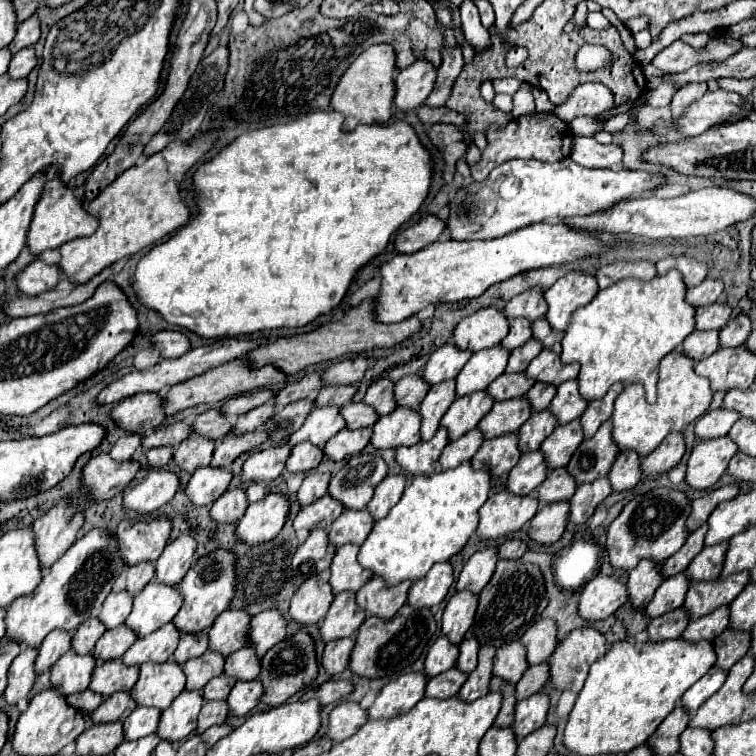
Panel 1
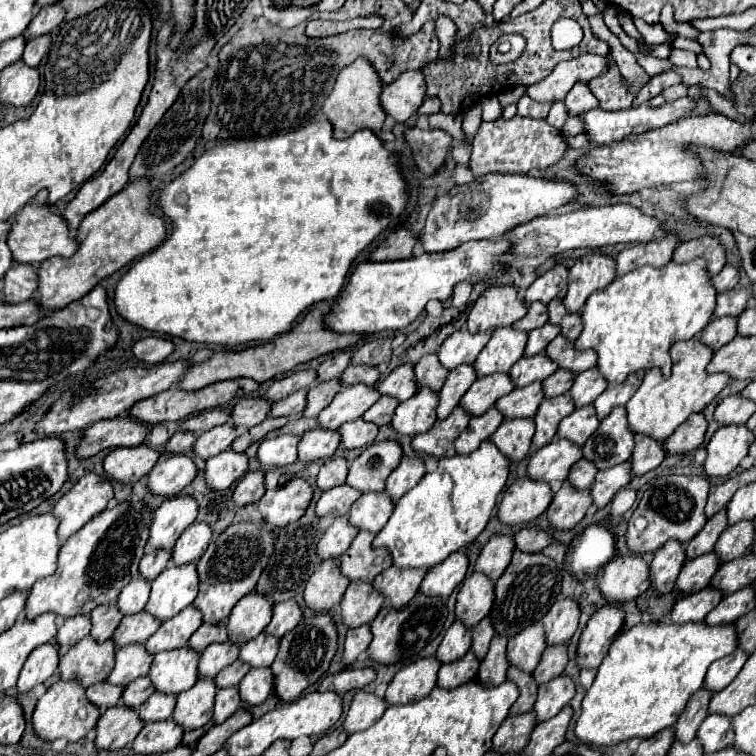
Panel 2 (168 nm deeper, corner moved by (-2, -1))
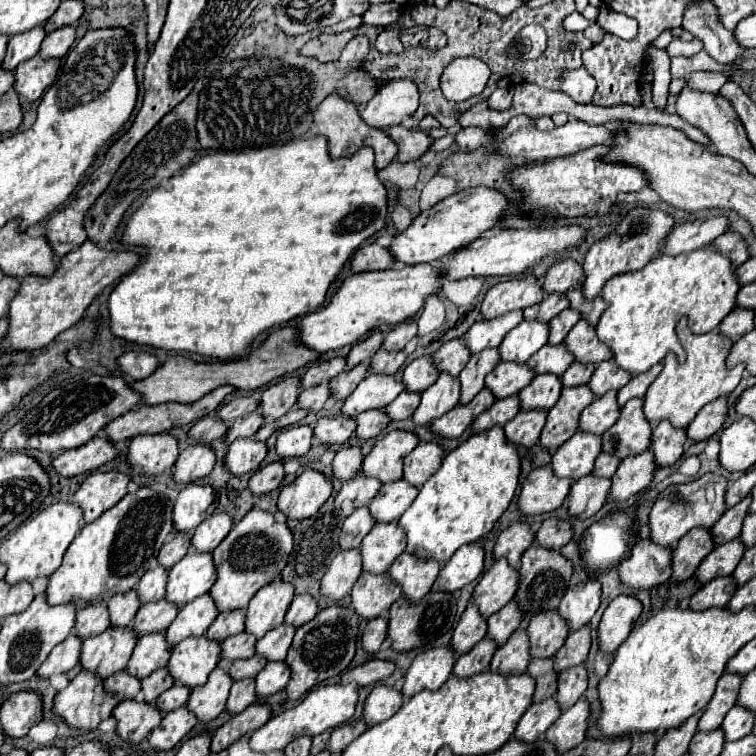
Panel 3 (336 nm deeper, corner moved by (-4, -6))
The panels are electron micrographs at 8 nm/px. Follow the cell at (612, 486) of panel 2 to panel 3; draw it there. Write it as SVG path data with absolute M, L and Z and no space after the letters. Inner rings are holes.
M645 450L643 454L637 456L629 456L621 462L621 468L617 468L617 472L613 474L613 488L609 492L609 500L627 500L631 496L635 496L637 492L645 490L651 480L653 480L653 472L655 472L655 460L653 460L653 452Z

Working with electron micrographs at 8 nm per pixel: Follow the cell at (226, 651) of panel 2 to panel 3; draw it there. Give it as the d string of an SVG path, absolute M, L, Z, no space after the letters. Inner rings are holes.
M241 632L235 636L229 636L221 646L223 646L223 658L251 658L255 654L255 642L257 638L249 632Z

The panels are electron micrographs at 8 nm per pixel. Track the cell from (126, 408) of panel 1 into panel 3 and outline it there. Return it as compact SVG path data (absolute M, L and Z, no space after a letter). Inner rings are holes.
M95 436L81 448L75 448L73 452L61 452L51 460L53 470L63 478L73 478L83 472L91 472L107 462L111 462L119 452L113 448L113 444L105 436Z

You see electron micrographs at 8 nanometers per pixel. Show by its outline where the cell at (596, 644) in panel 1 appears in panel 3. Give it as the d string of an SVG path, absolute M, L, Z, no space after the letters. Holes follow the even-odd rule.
M617 596L607 606L599 624L599 650L603 656L615 652L629 636L643 606L635 596Z

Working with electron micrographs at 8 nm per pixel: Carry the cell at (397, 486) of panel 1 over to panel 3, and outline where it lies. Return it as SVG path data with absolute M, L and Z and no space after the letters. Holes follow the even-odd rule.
M419 442L419 446L405 456L405 474L403 478L415 488L421 488L429 476L433 476L443 460L443 446L437 442Z

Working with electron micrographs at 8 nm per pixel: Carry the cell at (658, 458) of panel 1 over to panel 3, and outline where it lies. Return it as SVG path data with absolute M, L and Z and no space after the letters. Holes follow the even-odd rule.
M721 396L713 404L707 404L705 408L701 408L701 412L697 414L697 420L689 424L687 428L689 440L699 442L699 440L711 438L723 426L725 418L727 418L727 396Z

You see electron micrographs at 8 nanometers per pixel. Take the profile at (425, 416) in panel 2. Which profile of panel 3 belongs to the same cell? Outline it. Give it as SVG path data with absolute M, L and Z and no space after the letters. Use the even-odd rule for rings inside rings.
M441 372L437 382L431 384L421 396L423 396L421 404L413 414L413 422L417 426L431 424L431 420L443 416L443 412L449 412L459 404L459 396L461 396L459 378Z

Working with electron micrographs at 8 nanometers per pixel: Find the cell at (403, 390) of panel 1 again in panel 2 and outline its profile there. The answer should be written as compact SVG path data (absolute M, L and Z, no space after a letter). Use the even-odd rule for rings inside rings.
M437 353L425 355L425 357L415 365L415 383L419 383L417 389L429 387L431 391L439 391L439 387L443 385L447 373L449 373L449 371L447 371L445 367L441 367L441 363L439 363Z

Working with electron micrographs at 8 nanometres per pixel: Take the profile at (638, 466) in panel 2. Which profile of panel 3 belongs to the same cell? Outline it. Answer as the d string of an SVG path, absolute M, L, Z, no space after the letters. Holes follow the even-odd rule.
M661 420L659 426L653 430L651 450L655 454L657 466L671 466L675 464L683 452L687 442L687 430L675 428L669 424L669 420Z

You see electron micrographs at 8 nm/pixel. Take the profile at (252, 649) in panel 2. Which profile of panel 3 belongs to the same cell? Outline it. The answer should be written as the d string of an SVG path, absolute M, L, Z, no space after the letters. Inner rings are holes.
M283 622L281 626L267 632L261 640L257 640L257 654L265 656L267 660L285 660L293 634L295 634L295 626Z

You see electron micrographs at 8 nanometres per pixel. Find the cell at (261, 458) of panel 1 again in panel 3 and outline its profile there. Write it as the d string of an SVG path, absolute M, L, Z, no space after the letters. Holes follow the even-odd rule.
M289 426L281 430L275 450L279 452L281 458L293 458L293 456L305 456L311 448L311 438L313 438L313 426Z

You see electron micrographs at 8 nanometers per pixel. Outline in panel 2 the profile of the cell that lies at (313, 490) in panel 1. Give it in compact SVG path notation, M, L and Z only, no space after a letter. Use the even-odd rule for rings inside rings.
M335 457L329 459L327 463L321 465L321 471L317 475L317 489L327 491L335 485L343 485L345 477L347 477L347 461L343 457Z

